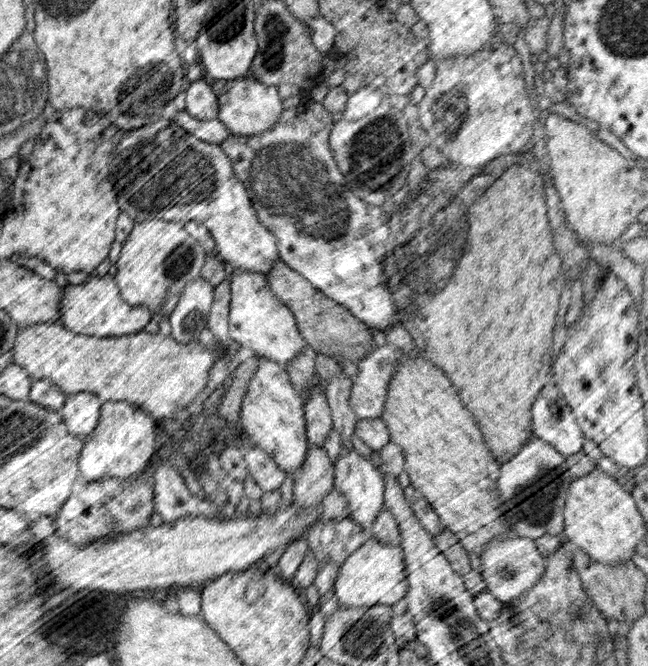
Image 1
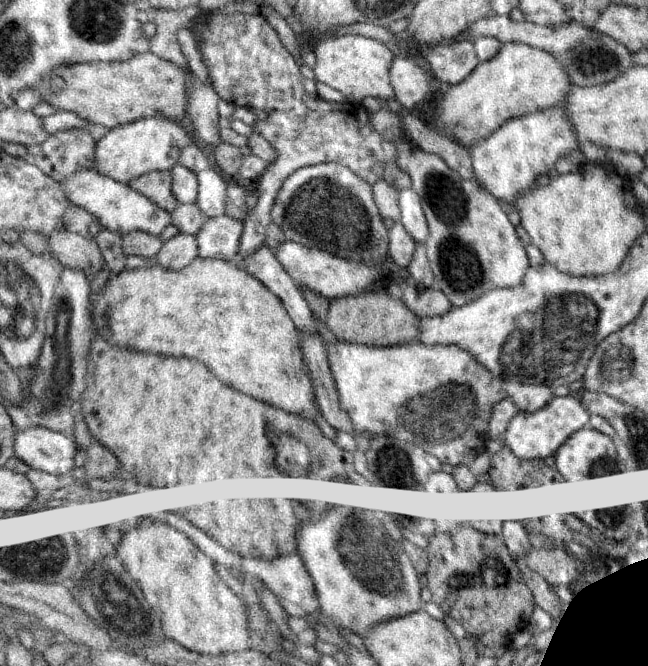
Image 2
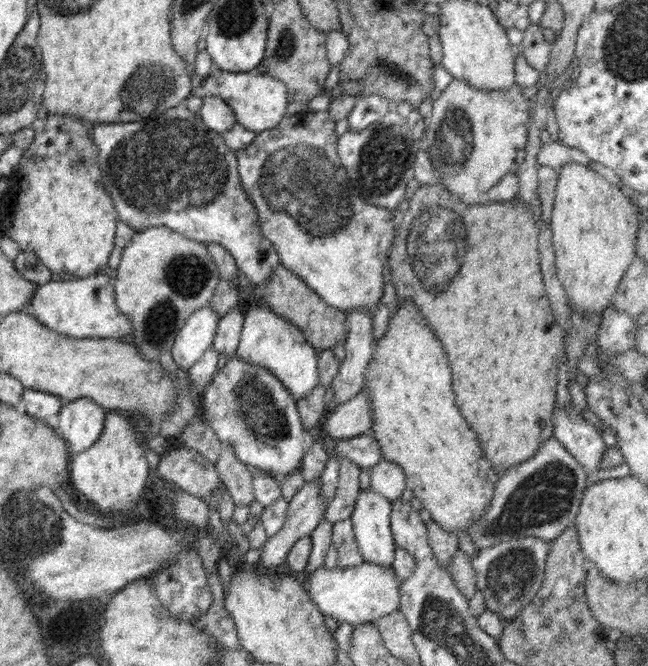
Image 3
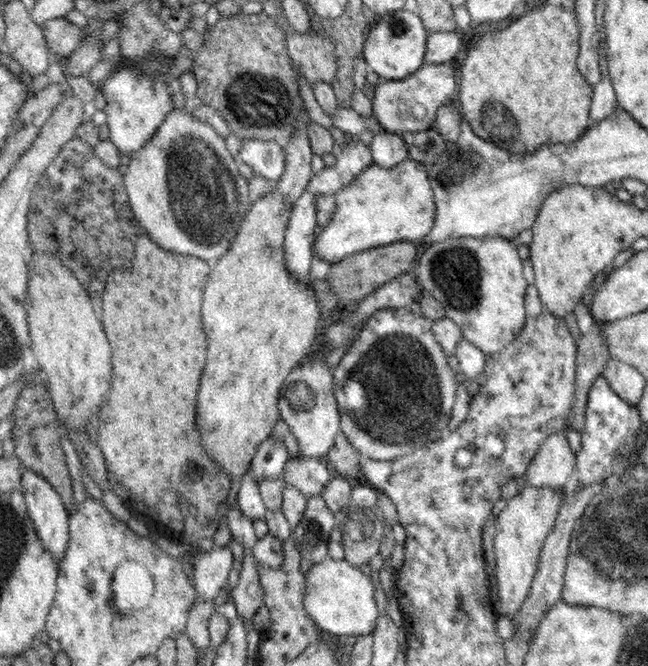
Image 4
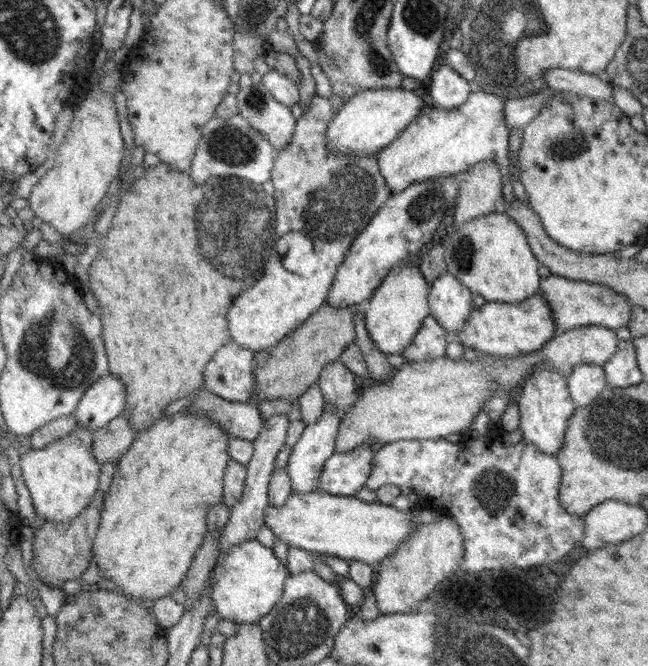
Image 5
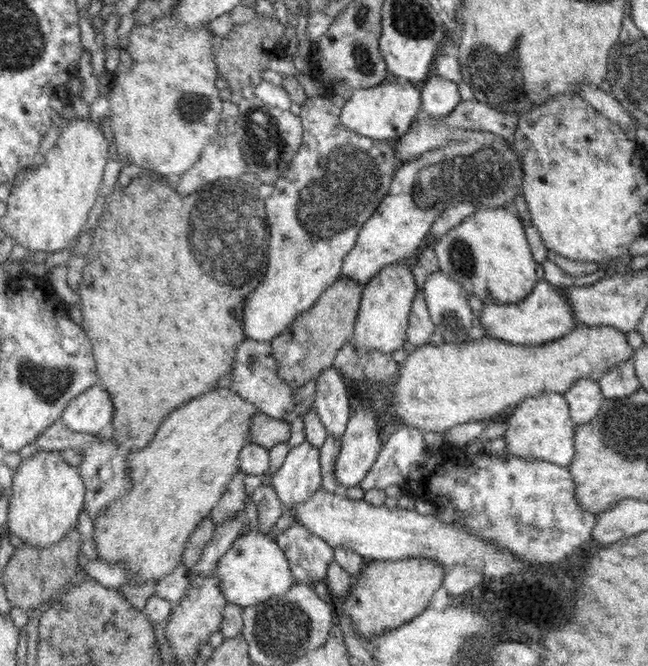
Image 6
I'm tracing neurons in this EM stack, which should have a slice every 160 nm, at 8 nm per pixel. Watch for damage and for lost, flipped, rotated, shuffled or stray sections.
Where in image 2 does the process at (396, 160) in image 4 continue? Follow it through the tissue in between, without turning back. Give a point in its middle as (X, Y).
(532, 398)

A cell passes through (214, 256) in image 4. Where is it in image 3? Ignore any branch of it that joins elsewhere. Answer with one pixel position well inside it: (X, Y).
(475, 137)

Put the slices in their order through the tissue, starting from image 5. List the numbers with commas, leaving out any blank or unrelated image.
5, 6, 1, 3, 2, 4

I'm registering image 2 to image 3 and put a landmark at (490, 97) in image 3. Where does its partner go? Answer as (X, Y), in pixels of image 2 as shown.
(394, 630)

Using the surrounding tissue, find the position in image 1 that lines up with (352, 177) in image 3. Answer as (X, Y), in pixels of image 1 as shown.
(342, 180)

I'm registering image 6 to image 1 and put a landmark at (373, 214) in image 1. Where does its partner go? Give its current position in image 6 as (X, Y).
(272, 207)

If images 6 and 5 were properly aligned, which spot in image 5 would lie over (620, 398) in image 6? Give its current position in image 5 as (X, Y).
(616, 395)

